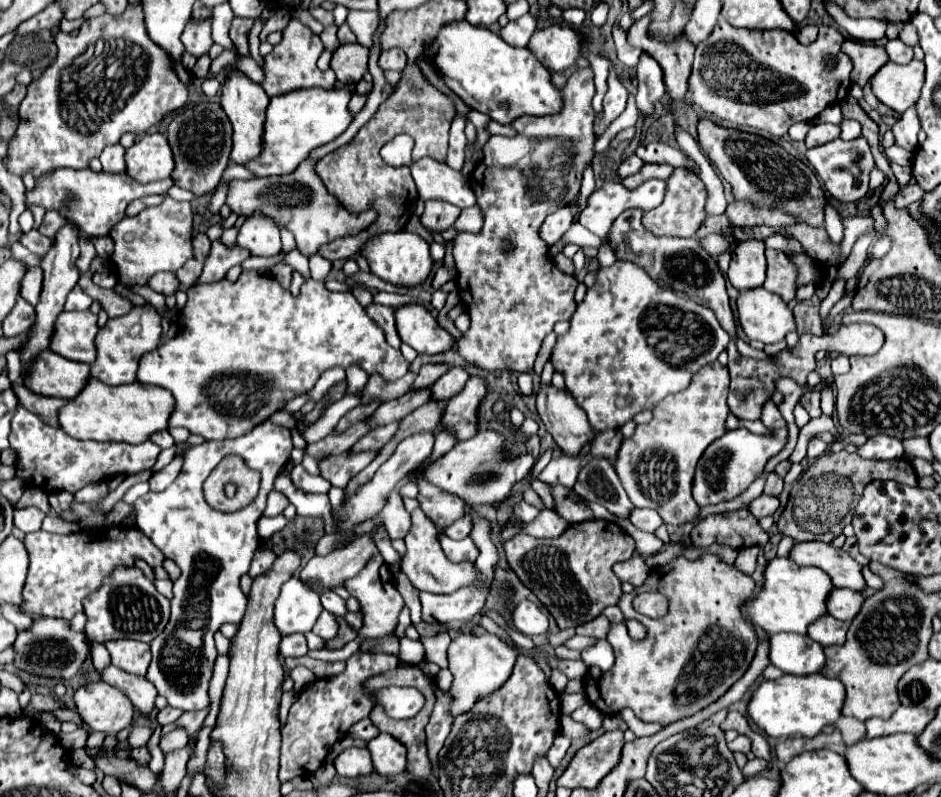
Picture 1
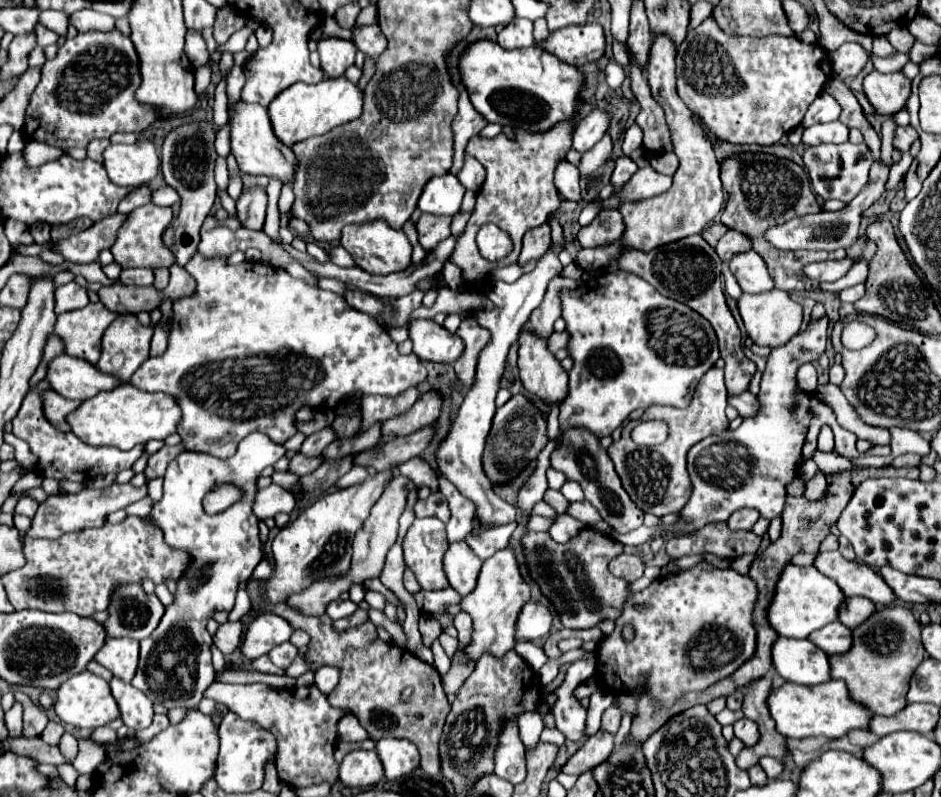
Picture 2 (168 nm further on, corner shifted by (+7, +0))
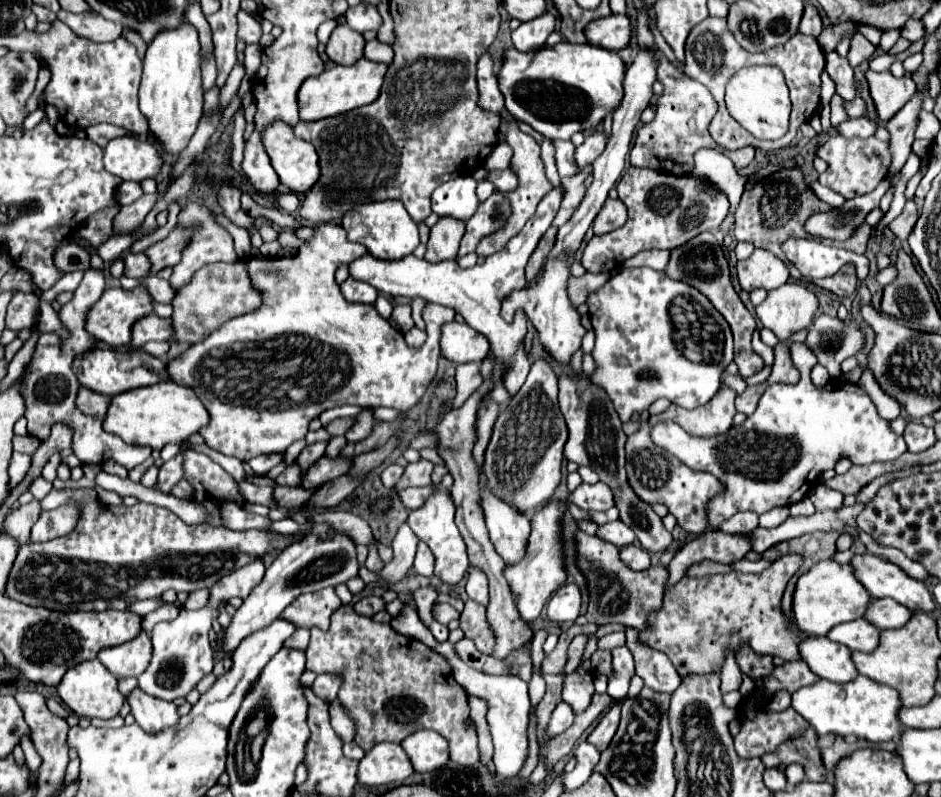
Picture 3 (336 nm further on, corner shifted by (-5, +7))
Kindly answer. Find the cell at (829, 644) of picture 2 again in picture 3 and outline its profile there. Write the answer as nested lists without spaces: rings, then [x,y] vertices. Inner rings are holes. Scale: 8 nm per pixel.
[[[865,618],[853,620],[853,622],[845,622],[841,626],[835,626],[827,638],[839,644],[845,644],[849,650],[859,650],[859,652],[873,652],[879,644],[879,630],[867,622]]]

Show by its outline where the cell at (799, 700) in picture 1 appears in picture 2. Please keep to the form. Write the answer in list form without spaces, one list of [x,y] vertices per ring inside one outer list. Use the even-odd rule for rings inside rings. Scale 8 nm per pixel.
[[[825,681],[825,685],[797,685],[797,683],[783,683],[777,689],[771,689],[767,697],[771,719],[775,721],[777,733],[783,737],[811,737],[811,735],[825,735],[829,739],[843,737],[851,729],[865,729],[871,713],[861,707],[859,703],[849,699],[849,691],[845,681]]]

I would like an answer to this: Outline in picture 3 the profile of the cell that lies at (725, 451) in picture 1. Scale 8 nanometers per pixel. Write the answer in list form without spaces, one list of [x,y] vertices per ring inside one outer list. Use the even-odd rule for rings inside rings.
[[[805,342],[791,344],[791,358],[797,370],[801,372],[801,380],[797,384],[767,386],[765,394],[759,400],[755,414],[751,414],[741,426],[733,426],[725,434],[719,434],[713,438],[689,436],[675,422],[659,422],[651,430],[653,442],[661,446],[663,450],[667,450],[669,454],[673,454],[689,468],[709,472],[723,482],[735,480],[735,512],[751,510],[755,514],[763,514],[775,506],[789,506],[789,504],[803,500],[807,492],[813,488],[813,484],[819,480],[821,472],[835,468],[835,464],[841,458],[847,458],[853,464],[869,466],[873,462],[891,462],[907,450],[903,436],[897,436],[891,430],[889,420],[879,416],[869,394],[863,392],[857,384],[843,378],[843,380],[833,380],[823,388],[817,388],[811,382],[809,372],[815,366],[817,358],[805,346]]]

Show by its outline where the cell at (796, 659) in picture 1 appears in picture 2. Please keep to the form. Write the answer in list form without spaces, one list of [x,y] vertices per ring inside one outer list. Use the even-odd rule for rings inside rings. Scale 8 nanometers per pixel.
[[[779,637],[773,643],[773,667],[791,683],[817,685],[829,681],[827,655],[809,639]]]

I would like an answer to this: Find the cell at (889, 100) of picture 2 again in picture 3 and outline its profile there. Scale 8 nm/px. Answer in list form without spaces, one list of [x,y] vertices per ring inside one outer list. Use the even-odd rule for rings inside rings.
[[[867,70],[865,78],[875,104],[875,112],[883,122],[891,120],[917,90],[917,84],[911,76],[895,78],[891,72]]]

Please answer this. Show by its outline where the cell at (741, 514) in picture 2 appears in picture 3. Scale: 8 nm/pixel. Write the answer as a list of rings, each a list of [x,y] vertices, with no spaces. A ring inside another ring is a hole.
[[[737,512],[733,518],[725,520],[719,530],[725,534],[743,534],[759,526],[759,516],[753,512]]]

